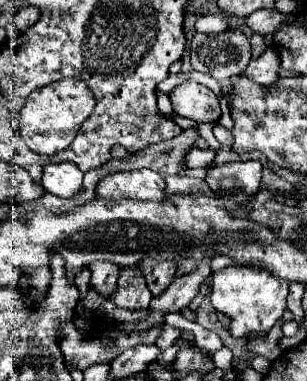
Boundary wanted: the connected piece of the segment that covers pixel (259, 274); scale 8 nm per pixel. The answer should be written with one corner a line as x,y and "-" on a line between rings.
224,267
214,273
210,301
212,307
230,317
230,335
236,339
248,337
250,333
266,333
282,317
286,309
288,283
284,279
274,279
268,271
258,271
250,267

